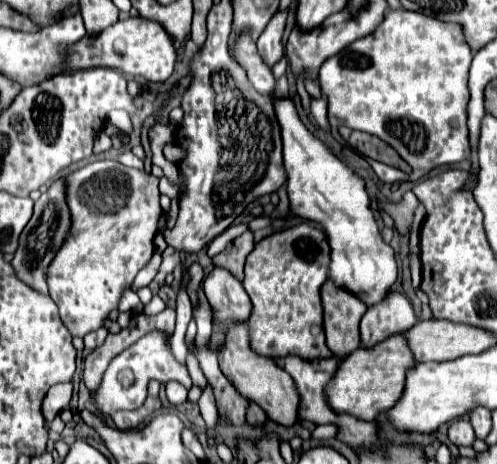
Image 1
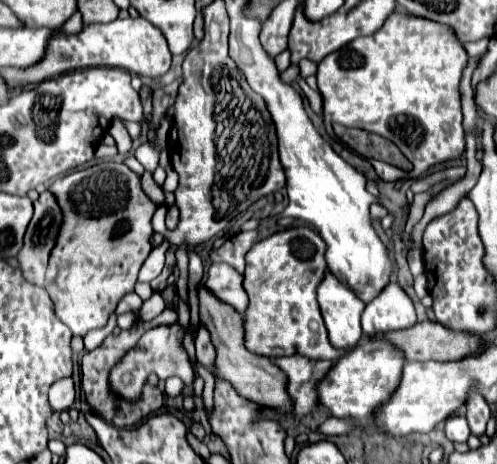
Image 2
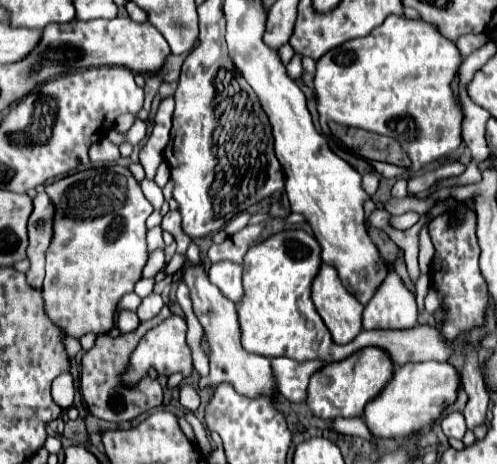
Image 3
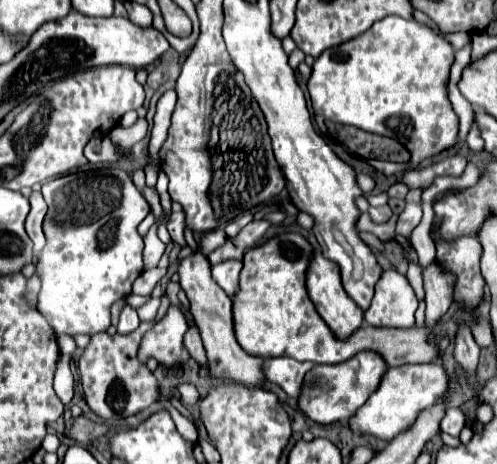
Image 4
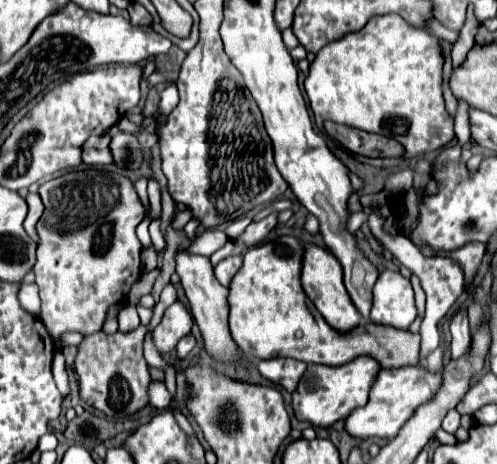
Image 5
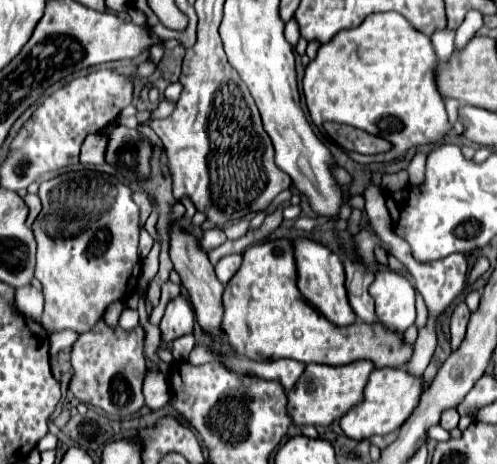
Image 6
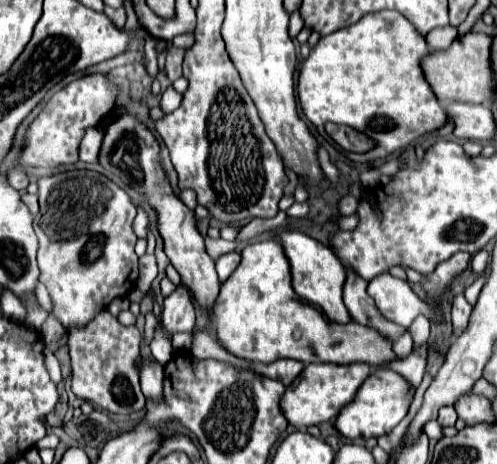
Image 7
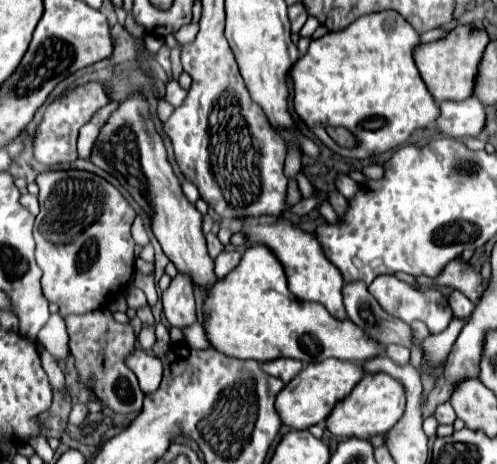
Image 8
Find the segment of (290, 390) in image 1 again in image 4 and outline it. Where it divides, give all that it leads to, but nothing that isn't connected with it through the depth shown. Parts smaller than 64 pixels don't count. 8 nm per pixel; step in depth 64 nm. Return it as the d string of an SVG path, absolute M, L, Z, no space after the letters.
M192 254L184 260L180 260L178 266L178 274L180 274L180 286L188 296L190 302L190 314L200 330L202 342L204 342L204 350L210 362L210 374L214 378L220 380L234 380L242 386L260 386L260 382L264 380L262 374L262 358L250 356L246 354L240 344L236 342L234 336L234 324L232 324L232 298L212 280L210 274L210 262L206 256L202 254Z

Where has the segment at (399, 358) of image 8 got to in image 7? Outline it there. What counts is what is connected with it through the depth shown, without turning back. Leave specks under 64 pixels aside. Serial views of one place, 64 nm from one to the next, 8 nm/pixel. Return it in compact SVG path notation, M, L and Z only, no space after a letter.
M406 332L398 342L394 342L392 350L394 350L394 354L398 358L406 358L412 352L412 336L410 336L410 332Z

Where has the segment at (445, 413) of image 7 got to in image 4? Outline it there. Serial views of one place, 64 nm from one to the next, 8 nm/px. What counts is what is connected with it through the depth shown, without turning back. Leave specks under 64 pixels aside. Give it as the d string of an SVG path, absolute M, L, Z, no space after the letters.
M448 408L446 416L442 418L440 430L446 434L452 434L452 436L458 436L462 428L464 428L464 412L460 412L458 408Z

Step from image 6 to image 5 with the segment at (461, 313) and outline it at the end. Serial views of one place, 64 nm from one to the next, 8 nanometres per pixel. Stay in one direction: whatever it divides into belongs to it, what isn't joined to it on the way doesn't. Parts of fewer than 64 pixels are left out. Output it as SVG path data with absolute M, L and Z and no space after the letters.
M458 310L454 314L454 318L450 322L450 334L452 334L452 342L450 342L452 358L458 358L470 346L470 326L468 326L468 312L466 310Z

